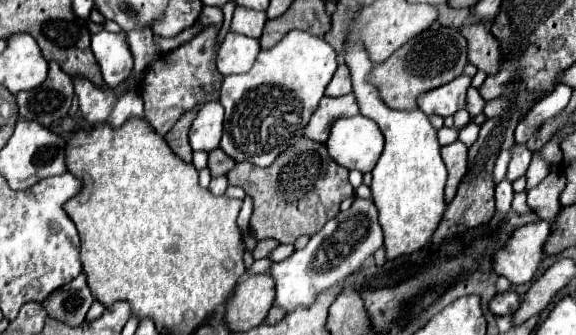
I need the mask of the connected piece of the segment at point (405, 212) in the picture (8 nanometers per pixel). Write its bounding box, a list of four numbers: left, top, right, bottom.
[345,41,447,259]

